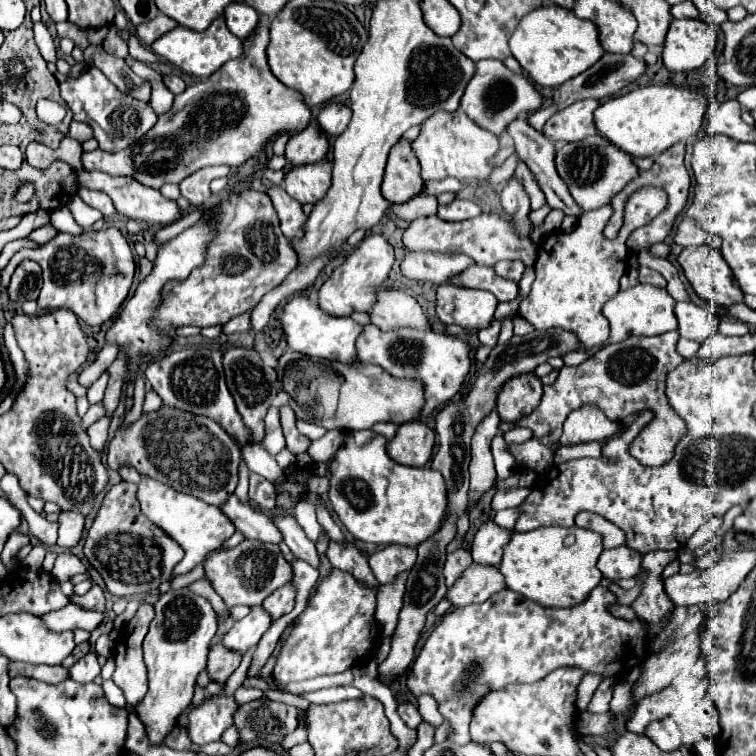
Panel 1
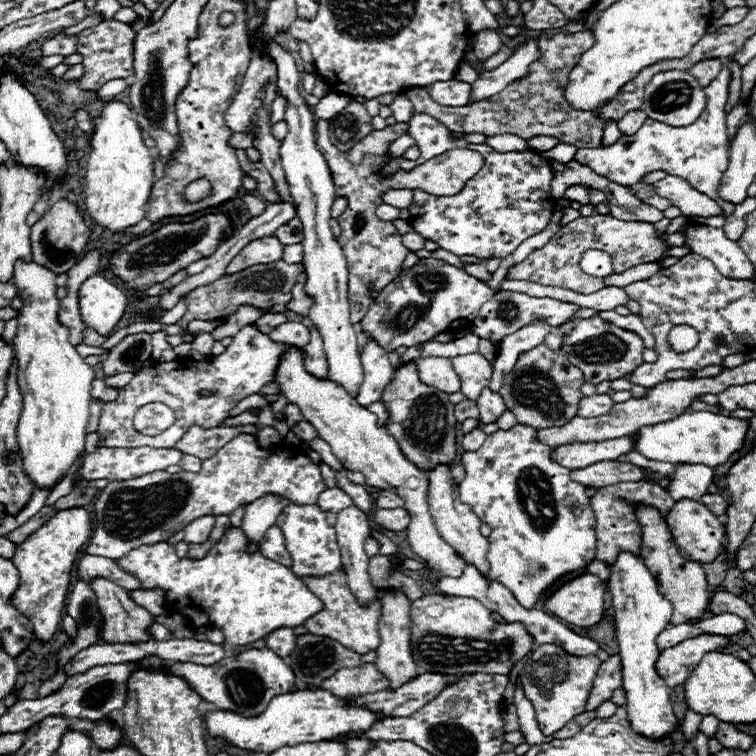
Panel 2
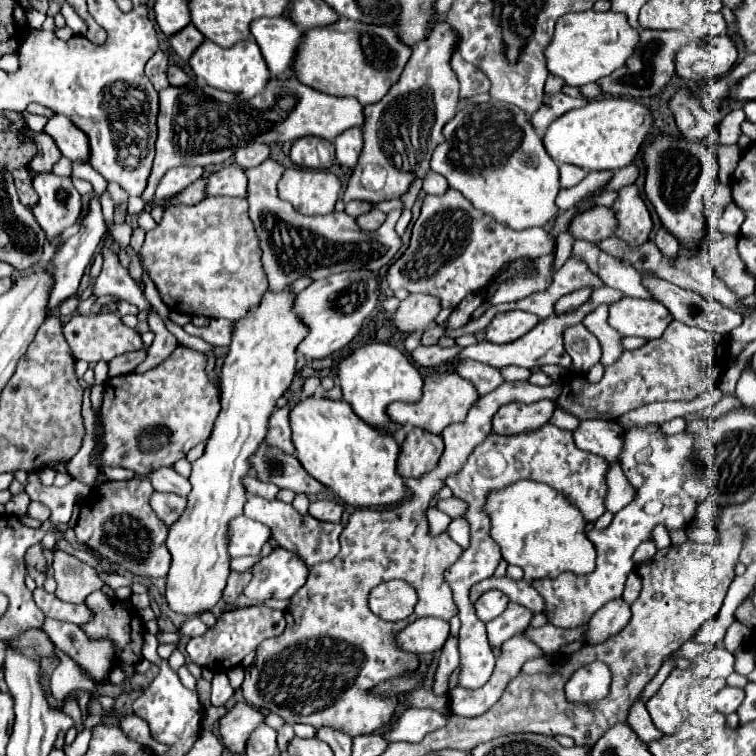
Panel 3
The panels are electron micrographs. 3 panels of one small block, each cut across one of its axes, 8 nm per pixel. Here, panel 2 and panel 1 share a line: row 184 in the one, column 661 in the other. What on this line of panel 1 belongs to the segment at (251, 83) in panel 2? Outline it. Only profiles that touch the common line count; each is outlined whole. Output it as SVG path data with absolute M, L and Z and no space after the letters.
M640 266L640 270L638 270L638 282L640 284L652 284L652 286L664 288L664 278L658 272L654 272L654 270L646 268L646 266Z

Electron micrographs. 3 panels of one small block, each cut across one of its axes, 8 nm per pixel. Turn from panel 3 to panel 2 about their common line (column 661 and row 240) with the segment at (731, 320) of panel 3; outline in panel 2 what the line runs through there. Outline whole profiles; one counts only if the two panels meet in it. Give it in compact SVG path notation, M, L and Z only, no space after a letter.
M292 218L292 220L288 220L288 224L280 226L272 236L276 236L282 244L298 244L304 240L304 230L302 230L300 220Z

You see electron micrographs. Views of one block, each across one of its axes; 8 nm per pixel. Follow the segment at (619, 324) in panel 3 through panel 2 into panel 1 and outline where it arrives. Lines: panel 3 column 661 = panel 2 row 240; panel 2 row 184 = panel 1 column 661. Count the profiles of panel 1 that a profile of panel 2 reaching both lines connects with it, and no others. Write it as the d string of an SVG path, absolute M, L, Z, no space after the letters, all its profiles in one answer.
M638 284L634 288L618 292L602 308L602 314L608 318L610 328L612 328L607 343L600 346L600 348L592 348L590 352L575 351L566 354L563 356L564 366L577 366L593 356L598 350L612 344L612 342L622 342L622 340L626 340L630 336L658 336L658 334L676 330L678 322L674 320L674 310L672 310L674 302L676 300L664 288L654 288L650 284Z

